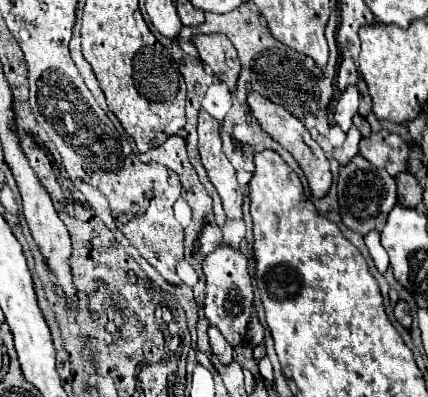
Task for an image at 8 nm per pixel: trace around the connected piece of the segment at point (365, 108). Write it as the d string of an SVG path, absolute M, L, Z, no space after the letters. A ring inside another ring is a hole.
M363 78L357 80L357 88L359 88L359 96L361 96L361 102L359 102L359 114L363 118L367 118L371 114L371 96L367 92L367 84Z

